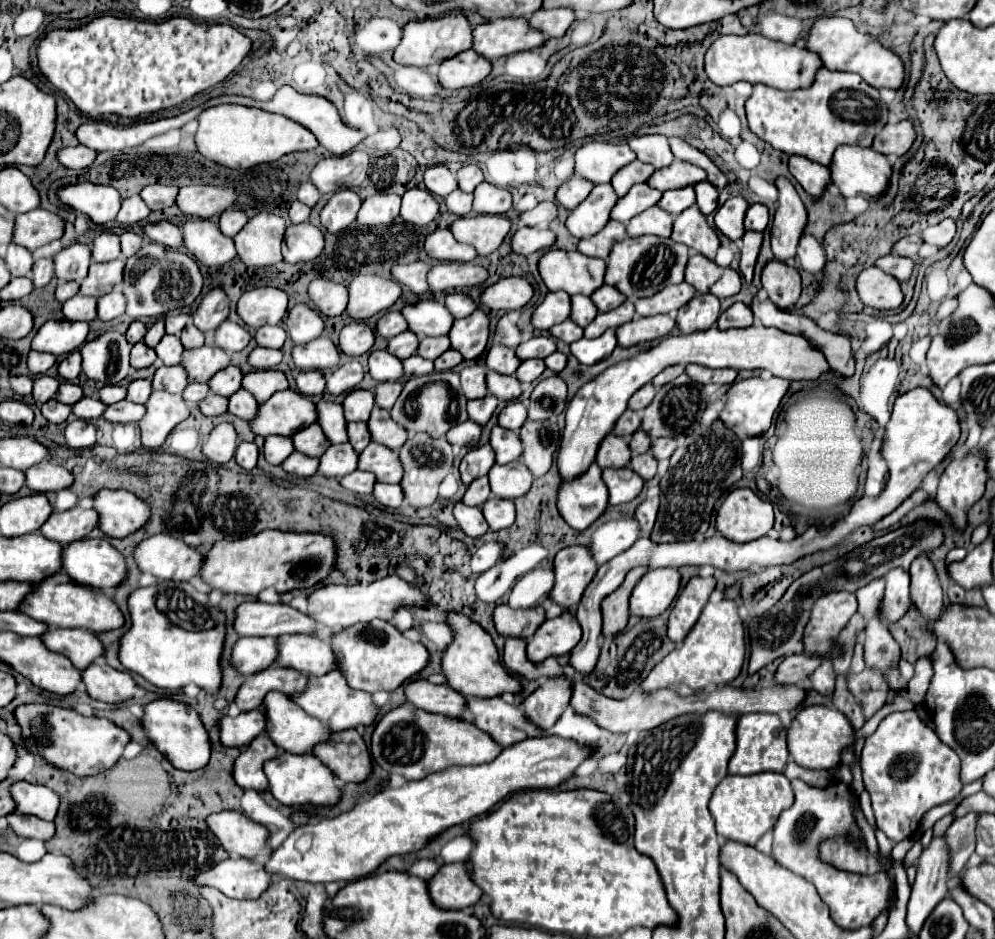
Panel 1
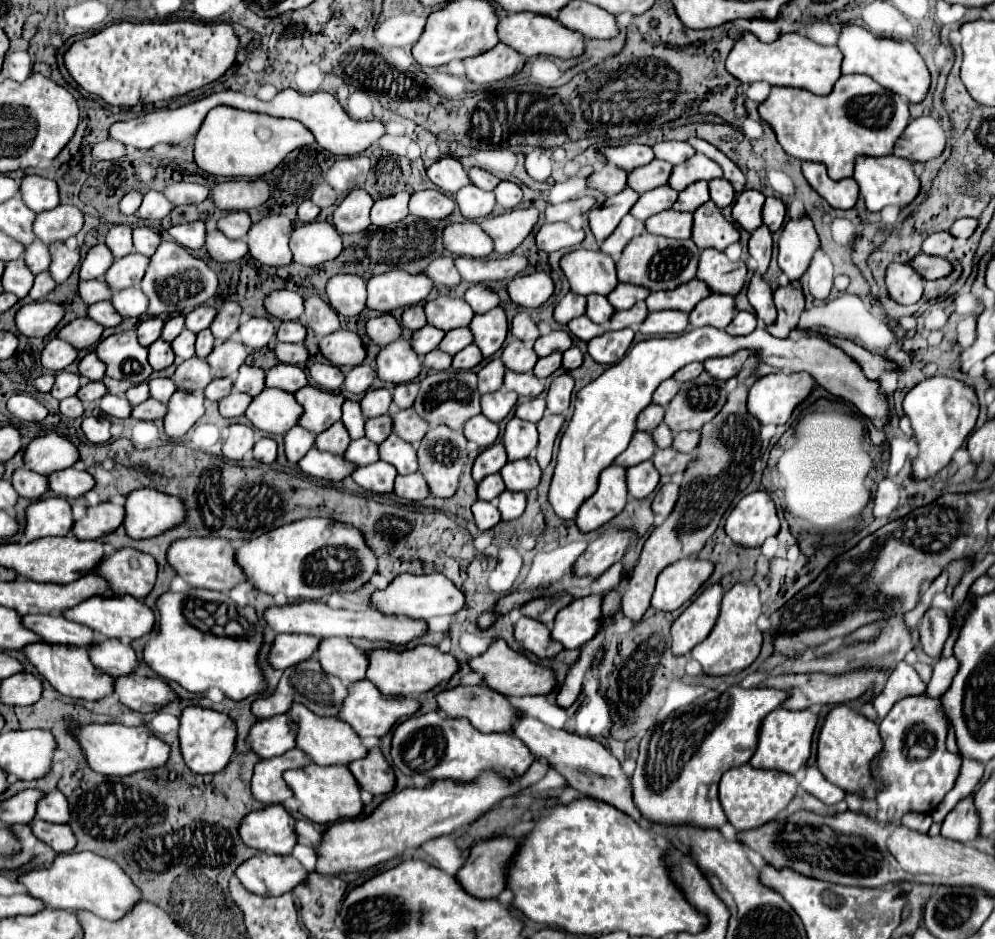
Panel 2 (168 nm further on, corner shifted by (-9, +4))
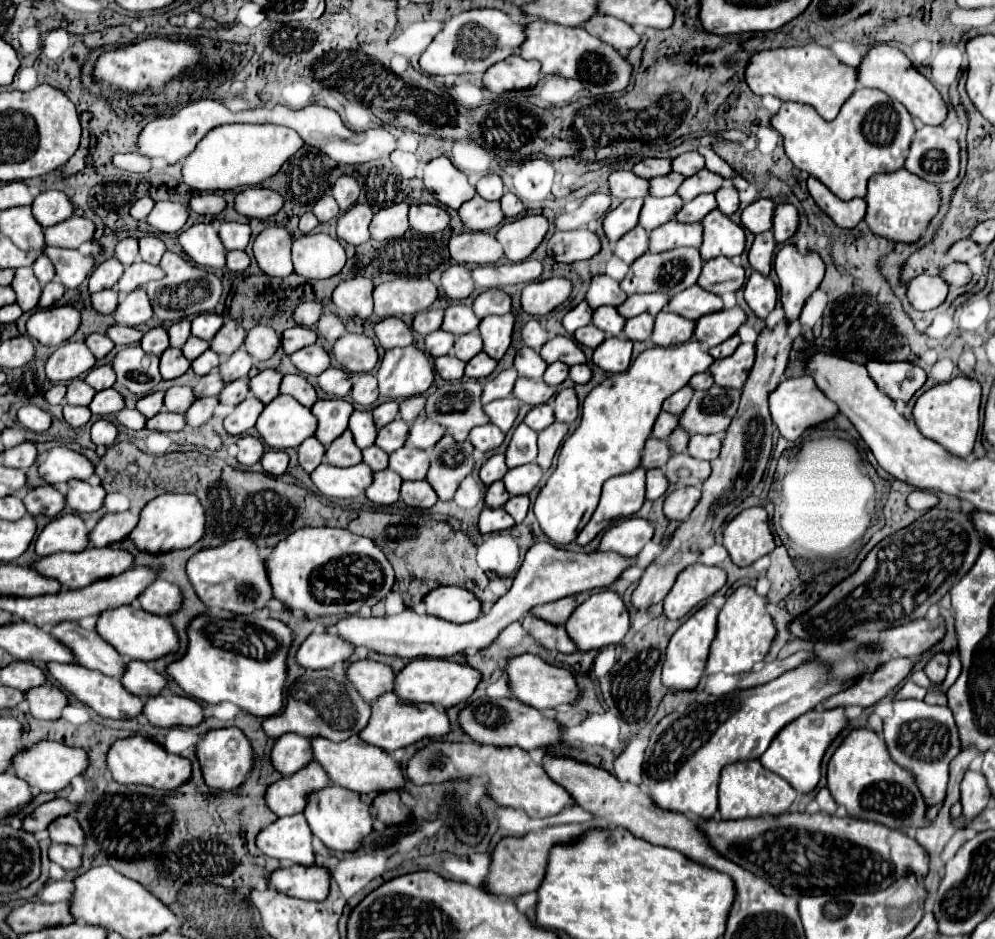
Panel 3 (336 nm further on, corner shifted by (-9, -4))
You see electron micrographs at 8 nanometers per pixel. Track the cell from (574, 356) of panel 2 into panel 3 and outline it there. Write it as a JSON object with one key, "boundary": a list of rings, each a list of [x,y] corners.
{"boundary":[[[572,365],[570,367],[570,379],[574,383],[586,383],[592,377],[592,371],[588,365]]]}

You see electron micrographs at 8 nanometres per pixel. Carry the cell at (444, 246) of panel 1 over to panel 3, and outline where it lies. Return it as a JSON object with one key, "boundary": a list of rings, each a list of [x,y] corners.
{"boundary":[[[478,231],[478,233],[460,233],[452,235],[448,243],[450,255],[454,261],[468,265],[486,265],[486,263],[496,263],[502,259],[502,245],[494,239],[494,235]]]}

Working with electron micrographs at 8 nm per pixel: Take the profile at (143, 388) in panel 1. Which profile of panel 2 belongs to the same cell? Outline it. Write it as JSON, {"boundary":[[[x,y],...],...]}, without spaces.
{"boundary":[[[150,379],[148,385],[150,385],[152,397],[160,403],[168,403],[170,397],[174,395],[174,391],[176,391],[176,385],[174,385],[172,379]]]}

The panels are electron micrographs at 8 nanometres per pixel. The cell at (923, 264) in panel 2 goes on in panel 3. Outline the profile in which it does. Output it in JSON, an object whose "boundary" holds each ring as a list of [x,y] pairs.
{"boundary":[[[950,263],[942,269],[942,277],[944,277],[944,281],[948,281],[950,287],[962,287],[970,281],[972,273],[970,273],[968,265],[964,265],[964,263]]]}

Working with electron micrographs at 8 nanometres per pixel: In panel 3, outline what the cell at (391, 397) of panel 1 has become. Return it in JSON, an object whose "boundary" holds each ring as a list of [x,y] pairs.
{"boundary":[[[416,395],[416,397],[408,397],[404,401],[400,401],[400,419],[406,421],[408,425],[412,425],[412,421],[418,417],[418,413],[424,409],[424,395]]]}

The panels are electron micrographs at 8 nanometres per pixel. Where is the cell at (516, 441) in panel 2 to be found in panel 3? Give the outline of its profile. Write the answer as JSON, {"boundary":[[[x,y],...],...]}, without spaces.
{"boundary":[[[520,423],[514,429],[512,441],[506,451],[506,465],[508,469],[514,469],[532,463],[534,459],[536,459],[536,433],[526,423]]]}

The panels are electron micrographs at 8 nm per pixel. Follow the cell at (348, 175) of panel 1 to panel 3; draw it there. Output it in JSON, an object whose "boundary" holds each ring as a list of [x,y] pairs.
{"boundary":[[[342,175],[334,183],[332,191],[334,191],[334,197],[336,197],[342,213],[344,213],[346,209],[350,209],[356,203],[356,199],[360,195],[360,185],[358,185],[358,181],[352,175]]]}

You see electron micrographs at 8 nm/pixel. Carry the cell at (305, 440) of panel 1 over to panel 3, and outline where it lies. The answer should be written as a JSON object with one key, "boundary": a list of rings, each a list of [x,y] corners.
{"boundary":[[[344,431],[336,441],[330,443],[330,447],[326,449],[324,461],[334,467],[352,467],[362,461],[362,453],[356,447],[350,431]]]}

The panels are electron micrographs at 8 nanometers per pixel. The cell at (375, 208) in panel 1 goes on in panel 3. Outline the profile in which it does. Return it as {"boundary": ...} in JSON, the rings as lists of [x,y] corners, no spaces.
{"boundary":[[[396,203],[392,207],[380,209],[372,223],[370,223],[370,235],[376,241],[384,241],[390,237],[400,237],[408,229],[408,203]]]}

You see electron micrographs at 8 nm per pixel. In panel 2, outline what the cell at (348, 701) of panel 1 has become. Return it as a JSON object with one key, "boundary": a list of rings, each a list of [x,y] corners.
{"boundary":[[[364,679],[348,685],[348,697],[344,701],[344,709],[340,711],[340,719],[352,725],[360,737],[384,737],[400,719],[412,717],[420,709],[420,703],[410,697],[386,697],[378,691],[378,687]]]}

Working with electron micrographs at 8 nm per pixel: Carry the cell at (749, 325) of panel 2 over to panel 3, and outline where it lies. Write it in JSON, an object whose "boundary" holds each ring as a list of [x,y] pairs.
{"boundary":[[[736,333],[736,335],[732,335],[728,341],[724,341],[724,343],[716,345],[716,347],[712,347],[712,349],[710,349],[710,355],[712,355],[714,359],[724,359],[724,357],[732,355],[738,345],[740,345],[740,335]]]}

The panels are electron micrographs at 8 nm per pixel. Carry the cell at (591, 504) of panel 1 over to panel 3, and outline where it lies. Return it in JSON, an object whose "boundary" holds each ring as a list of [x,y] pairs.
{"boundary":[[[636,469],[632,473],[622,473],[620,477],[612,477],[604,483],[600,503],[586,523],[586,527],[578,533],[576,543],[586,545],[598,533],[608,529],[616,519],[634,515],[644,503],[644,469]]]}

